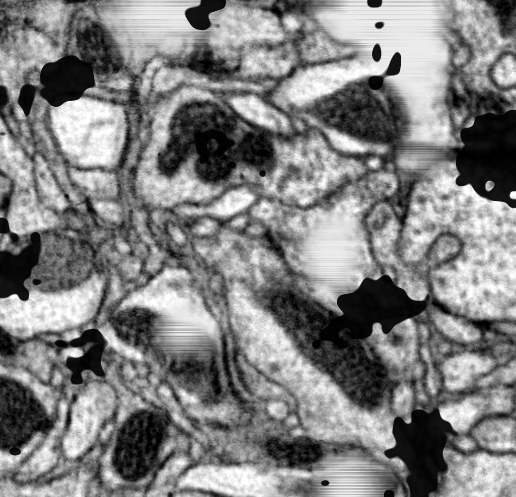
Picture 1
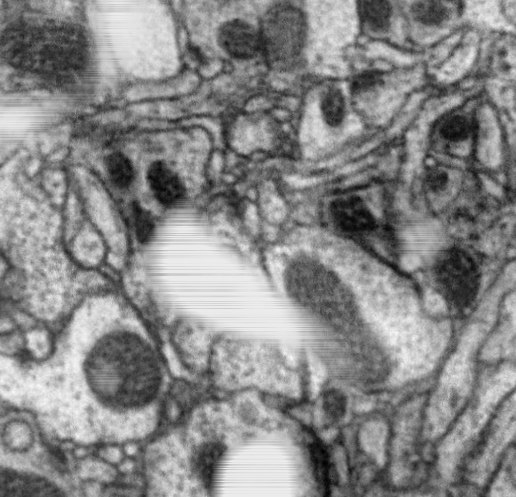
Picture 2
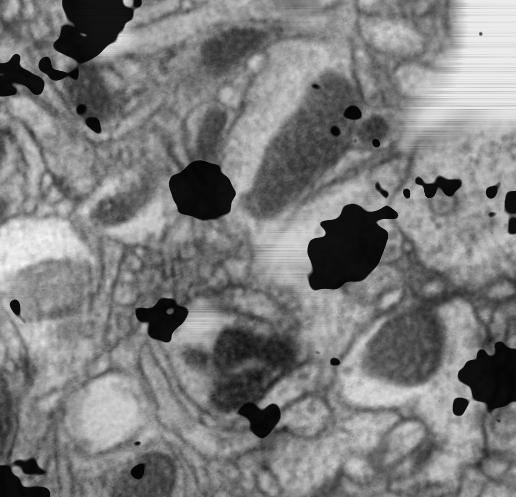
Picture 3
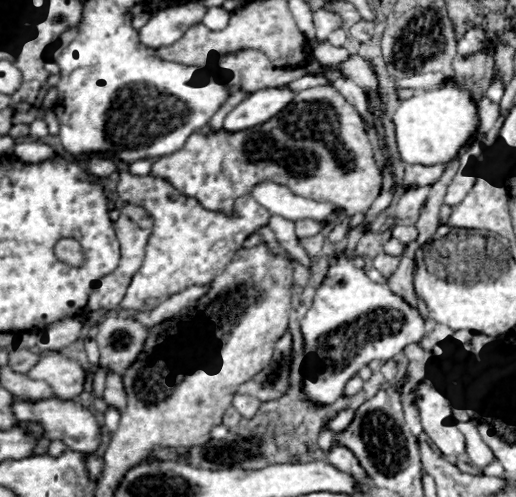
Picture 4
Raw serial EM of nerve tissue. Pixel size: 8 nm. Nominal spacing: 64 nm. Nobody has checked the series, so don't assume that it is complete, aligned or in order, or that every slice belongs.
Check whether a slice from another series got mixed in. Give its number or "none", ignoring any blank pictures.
none

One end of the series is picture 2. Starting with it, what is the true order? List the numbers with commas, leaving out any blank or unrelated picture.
2, 3, 4, 1

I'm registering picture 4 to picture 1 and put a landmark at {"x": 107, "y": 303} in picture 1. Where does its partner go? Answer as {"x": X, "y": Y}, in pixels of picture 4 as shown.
{"x": 409, "y": 299}

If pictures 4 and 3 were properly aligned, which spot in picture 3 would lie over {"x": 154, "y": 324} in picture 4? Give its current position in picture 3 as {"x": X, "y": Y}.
{"x": 341, "y": 151}

